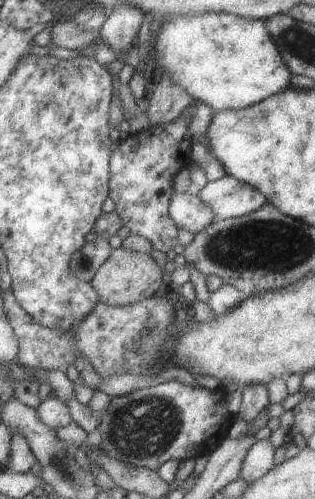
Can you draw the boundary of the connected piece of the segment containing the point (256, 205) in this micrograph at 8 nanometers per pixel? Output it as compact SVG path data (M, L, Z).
M230 175L208 181L203 188L194 191L220 219L247 216L269 204L257 188Z

